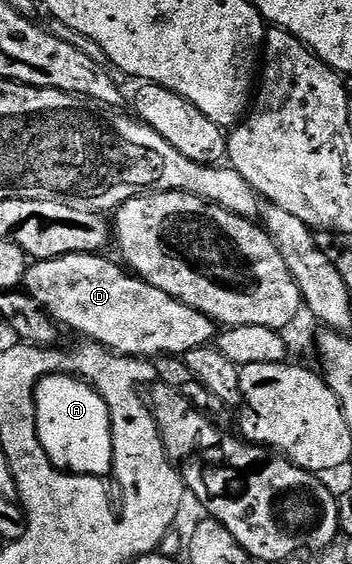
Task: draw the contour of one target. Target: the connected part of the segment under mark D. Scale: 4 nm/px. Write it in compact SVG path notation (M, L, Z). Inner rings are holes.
M73 254L72 256L59 256L55 260L41 260L32 263L27 269L27 278L25 281L25 291L38 304L43 307L44 312L55 321L56 324L64 329L72 328L75 332L80 332L80 337L86 338L88 341L97 343L103 348L107 348L111 352L115 352L118 356L133 356L136 358L158 358L161 356L178 356L180 358L189 350L197 350L198 348L206 348L216 339L217 325L214 320L211 320L205 314L201 314L197 310L193 310L189 306L185 306L177 298L173 298L169 294L165 294L165 290L157 290L151 284L146 284L144 280L140 280L138 276L130 271L118 268L111 260L106 260L106 255L103 254Z

